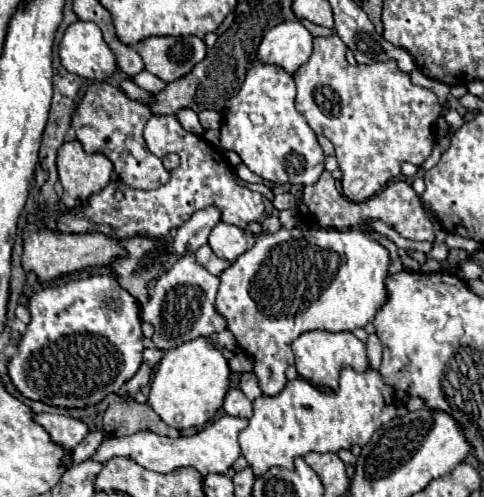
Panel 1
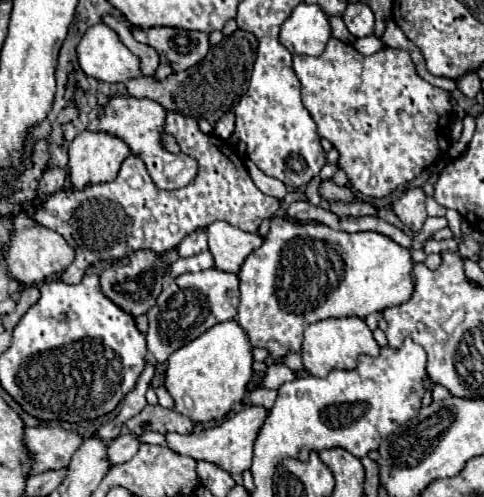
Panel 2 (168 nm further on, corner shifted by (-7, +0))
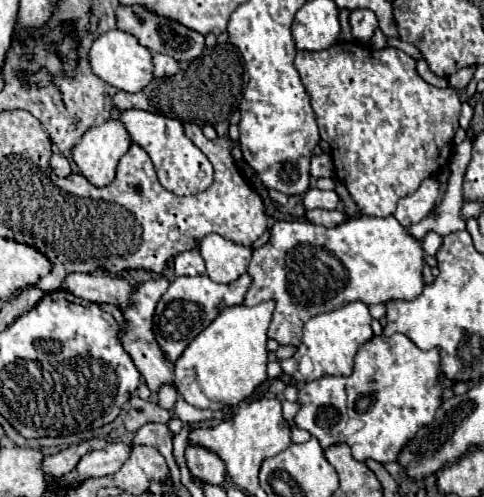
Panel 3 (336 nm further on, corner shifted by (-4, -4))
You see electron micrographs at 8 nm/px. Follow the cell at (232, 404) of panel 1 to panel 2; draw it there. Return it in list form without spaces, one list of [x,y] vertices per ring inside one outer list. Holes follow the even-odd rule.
[[[257,388],[255,392],[251,392],[243,402],[245,404],[259,404],[259,406],[265,406],[267,410],[275,404],[275,398],[277,398],[277,390],[271,390],[271,388]]]

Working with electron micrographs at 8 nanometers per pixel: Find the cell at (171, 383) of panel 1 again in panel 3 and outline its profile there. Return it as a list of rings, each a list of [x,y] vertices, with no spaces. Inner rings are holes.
[[[264,302],[252,308],[242,304],[226,308],[202,330],[174,362],[174,386],[178,394],[202,410],[222,410],[246,400],[266,376],[266,330],[272,320],[274,304]]]

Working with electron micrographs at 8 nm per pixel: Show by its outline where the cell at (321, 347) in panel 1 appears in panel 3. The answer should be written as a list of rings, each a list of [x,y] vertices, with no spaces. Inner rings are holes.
[[[360,302],[346,304],[346,306],[342,306],[342,308],[334,310],[334,312],[328,312],[324,316],[314,316],[304,326],[304,340],[298,346],[296,354],[282,362],[282,370],[288,376],[292,376],[294,380],[300,380],[300,382],[312,382],[312,380],[316,380],[316,378],[320,378],[324,374],[350,376],[352,366],[354,366],[354,354],[358,352],[360,346],[364,346],[366,342],[370,342],[374,338],[370,322],[372,322],[372,318],[368,314],[368,306],[360,304]],[[304,356],[308,356],[312,360],[312,364],[314,364],[314,370],[312,370],[310,376],[302,376],[300,370],[298,370],[298,364],[300,364],[300,360]]]

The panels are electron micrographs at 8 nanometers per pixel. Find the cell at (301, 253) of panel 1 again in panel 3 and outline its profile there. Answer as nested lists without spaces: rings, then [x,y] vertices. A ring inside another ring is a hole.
[[[394,216],[350,218],[338,228],[324,228],[312,222],[282,220],[270,228],[268,244],[256,248],[252,254],[248,266],[252,284],[244,296],[244,306],[256,306],[260,302],[272,300],[276,308],[268,328],[268,338],[276,340],[282,346],[300,346],[304,324],[318,314],[332,312],[356,300],[364,302],[366,306],[386,304],[390,300],[414,300],[424,286],[422,266],[424,266],[424,250],[420,246],[420,240],[406,234],[406,230],[398,224]]]

